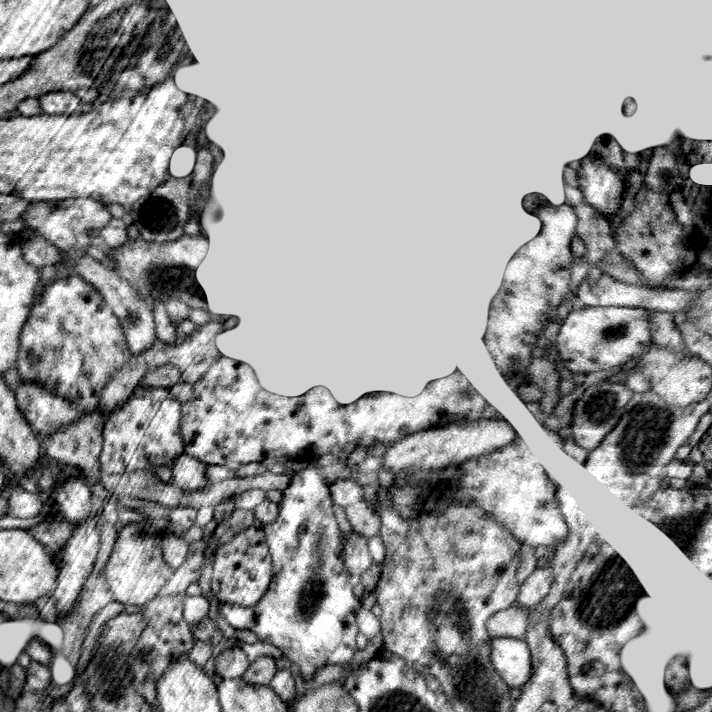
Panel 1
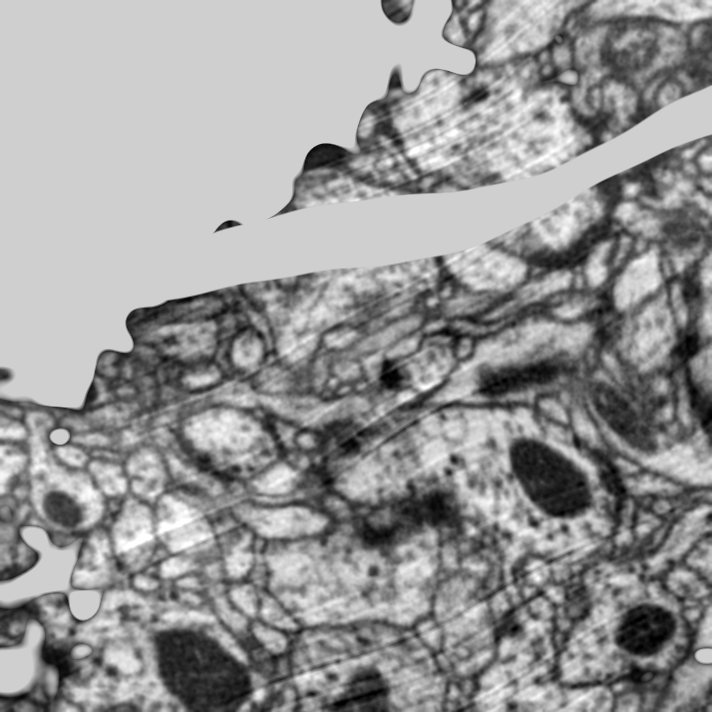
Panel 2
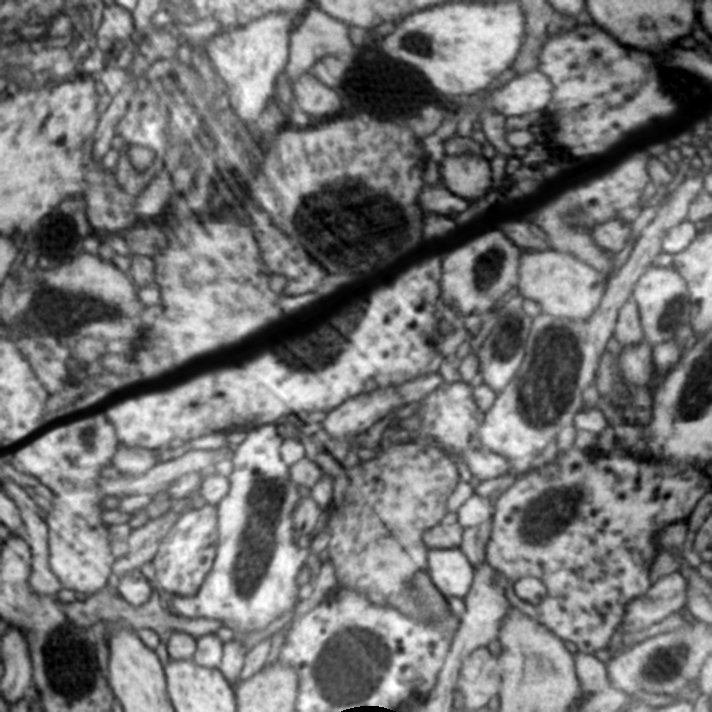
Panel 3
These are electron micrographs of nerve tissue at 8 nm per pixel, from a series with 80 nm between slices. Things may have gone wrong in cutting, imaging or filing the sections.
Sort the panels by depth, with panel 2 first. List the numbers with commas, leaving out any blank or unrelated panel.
2, 1, 3

